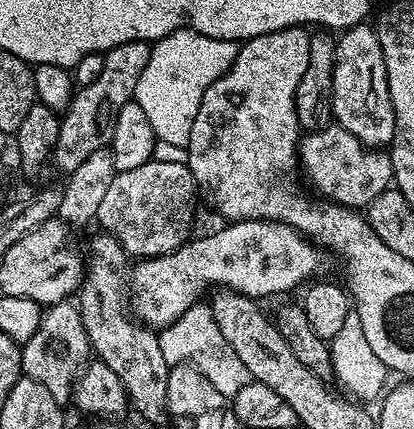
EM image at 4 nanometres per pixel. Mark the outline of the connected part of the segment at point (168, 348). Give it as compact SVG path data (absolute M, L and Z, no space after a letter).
M206 303L194 304L181 318L177 318L168 328L158 333L161 342L161 350L165 354L165 362L168 366L177 364L192 364L215 389L221 390L221 394L228 398L234 398L241 386L252 383L249 370L245 370L245 362L233 354L229 342L221 334L217 322L210 307Z

